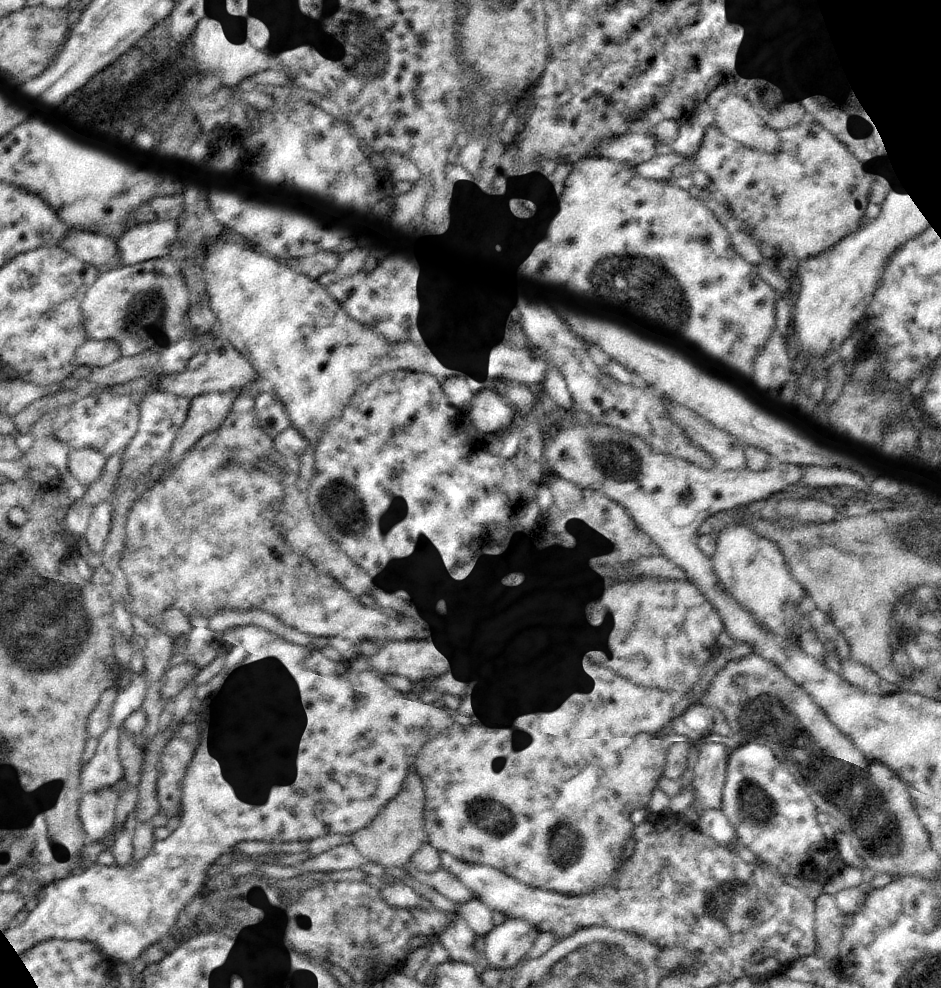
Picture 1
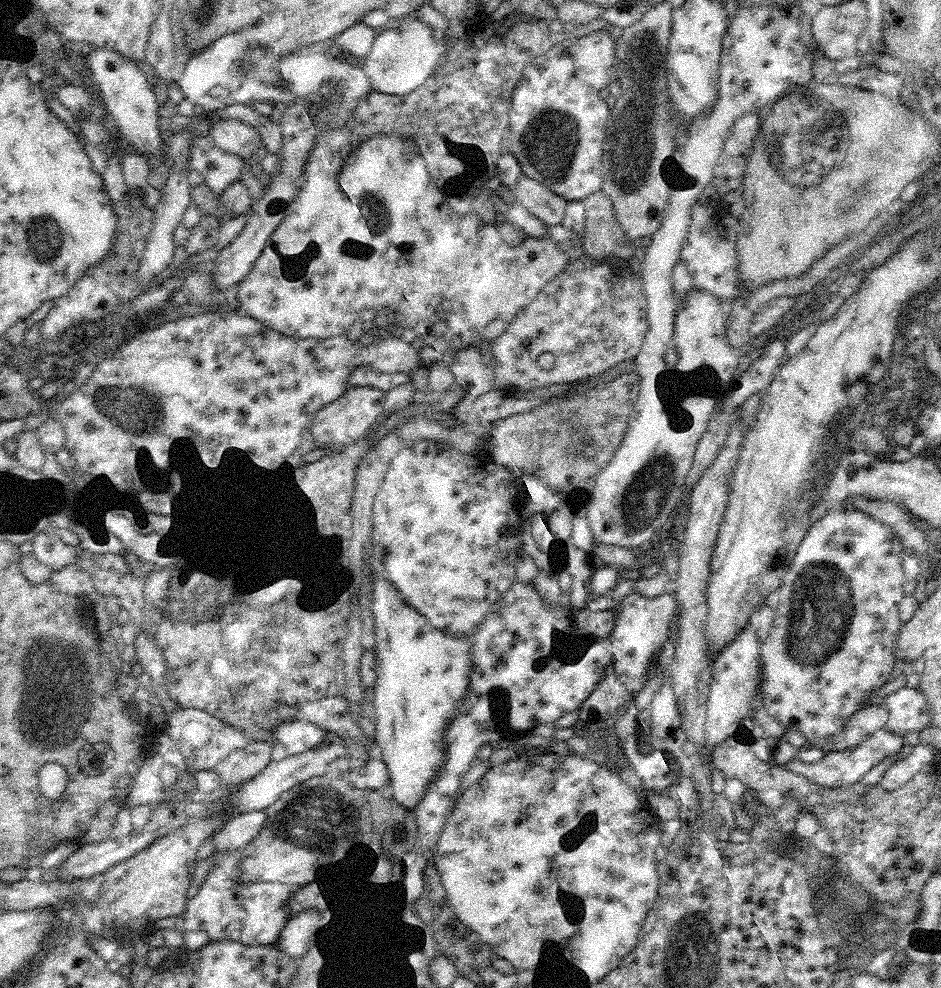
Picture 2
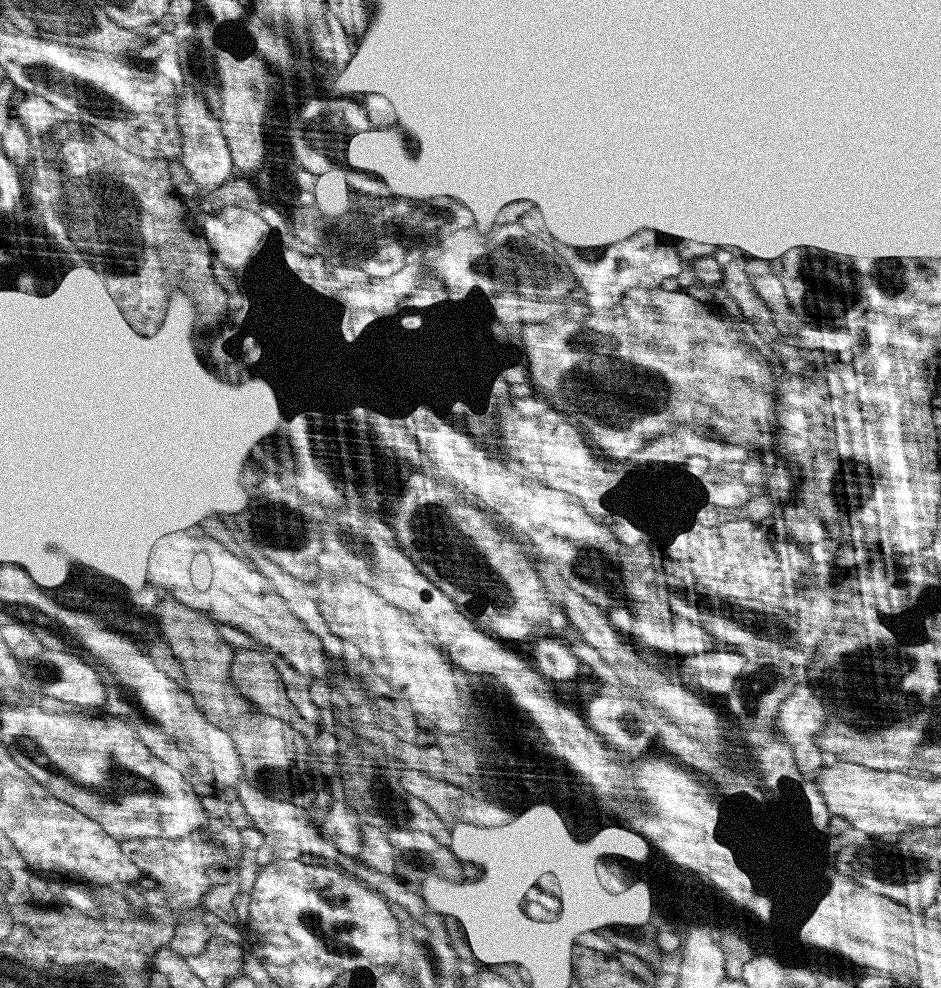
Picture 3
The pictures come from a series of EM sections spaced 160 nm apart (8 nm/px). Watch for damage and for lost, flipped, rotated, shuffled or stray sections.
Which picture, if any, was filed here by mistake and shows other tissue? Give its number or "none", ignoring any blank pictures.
3

